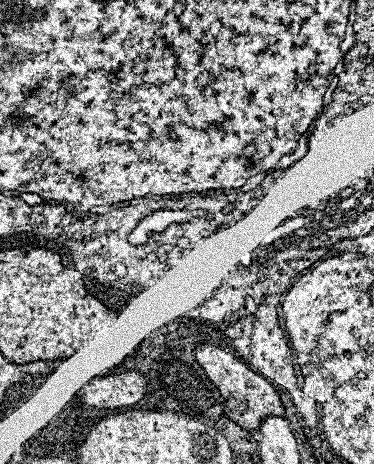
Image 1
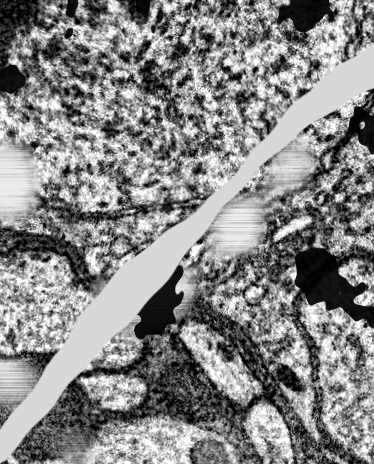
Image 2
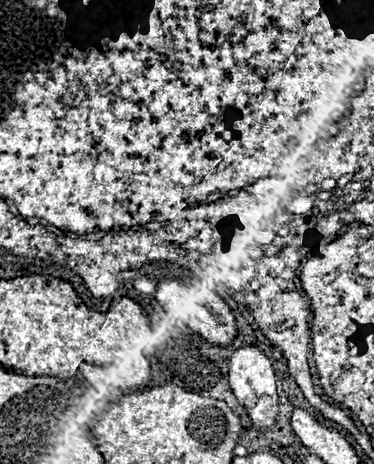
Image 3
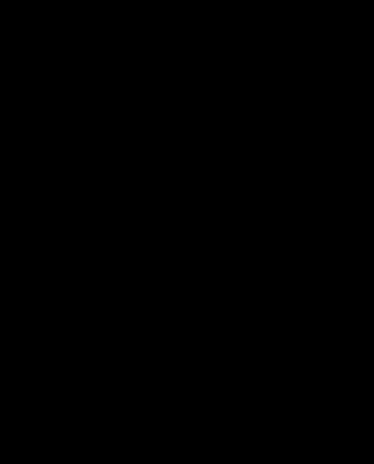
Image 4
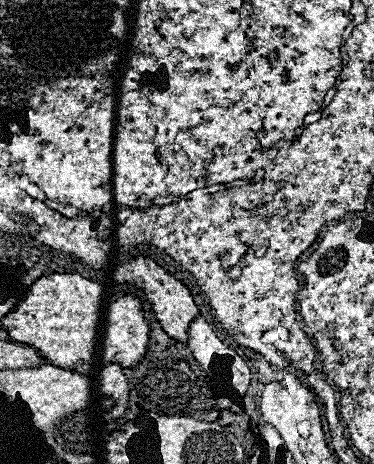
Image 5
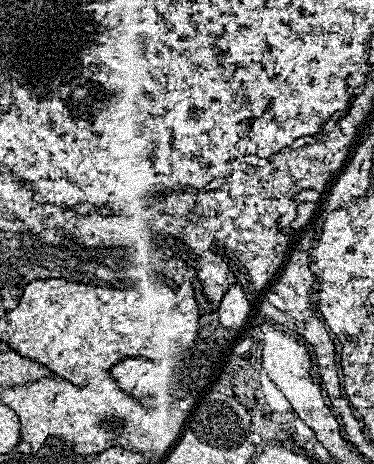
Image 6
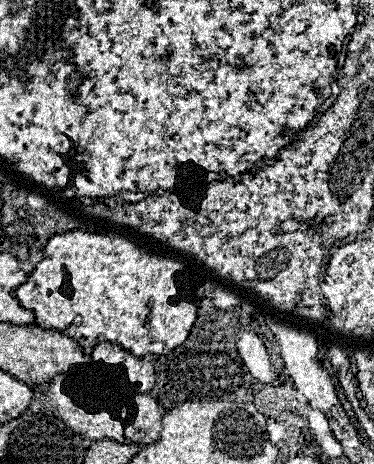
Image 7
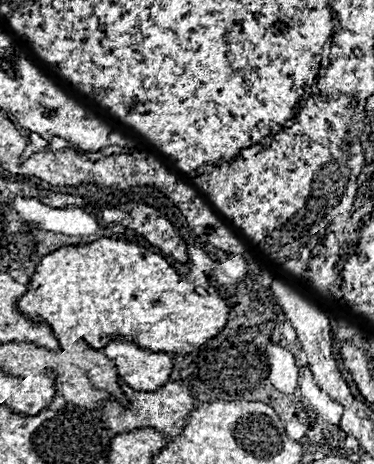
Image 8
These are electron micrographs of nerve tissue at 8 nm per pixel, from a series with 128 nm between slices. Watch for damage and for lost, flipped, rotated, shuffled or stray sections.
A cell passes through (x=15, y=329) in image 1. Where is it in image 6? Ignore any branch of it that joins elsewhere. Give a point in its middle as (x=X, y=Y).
(x=83, y=333)

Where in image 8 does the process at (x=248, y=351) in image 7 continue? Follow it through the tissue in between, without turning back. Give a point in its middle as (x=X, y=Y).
(x=284, y=374)

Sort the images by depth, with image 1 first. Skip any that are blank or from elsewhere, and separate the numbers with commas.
1, 2, 3, 5, 6, 7, 8

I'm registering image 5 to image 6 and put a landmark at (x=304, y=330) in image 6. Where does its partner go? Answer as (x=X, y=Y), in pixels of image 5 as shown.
(x=299, y=343)

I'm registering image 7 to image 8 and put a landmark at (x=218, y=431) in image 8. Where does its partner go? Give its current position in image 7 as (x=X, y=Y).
(x=203, y=436)

